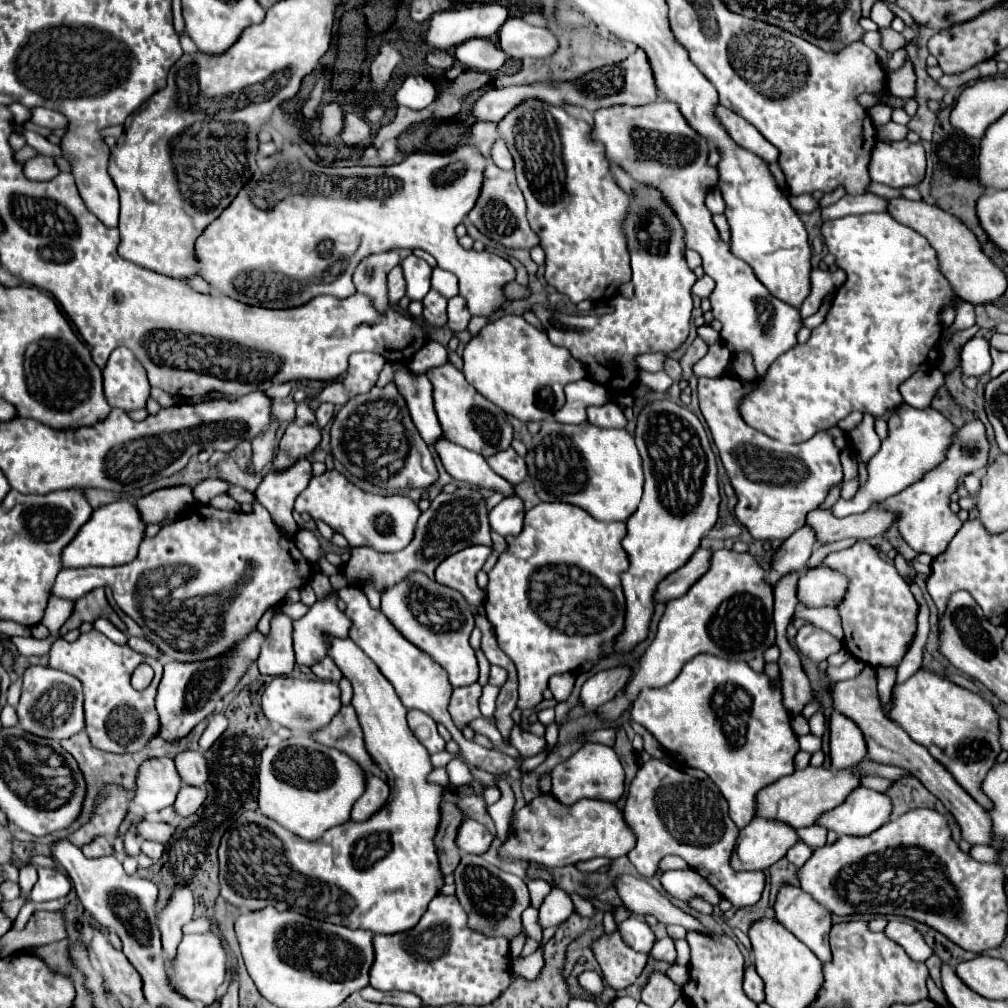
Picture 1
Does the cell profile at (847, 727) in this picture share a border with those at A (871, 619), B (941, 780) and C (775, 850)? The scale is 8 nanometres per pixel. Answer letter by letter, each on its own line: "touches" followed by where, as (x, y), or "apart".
A: apart
B: touches (856, 726)
C: apart

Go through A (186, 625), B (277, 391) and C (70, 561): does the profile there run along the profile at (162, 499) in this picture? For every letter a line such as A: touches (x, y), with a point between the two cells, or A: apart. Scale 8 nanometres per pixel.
A: touches (184, 511)
B: apart
C: touches (138, 514)

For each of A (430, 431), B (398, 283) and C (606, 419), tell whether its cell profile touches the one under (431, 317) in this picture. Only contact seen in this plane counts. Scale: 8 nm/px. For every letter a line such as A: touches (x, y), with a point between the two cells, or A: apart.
A: apart
B: apart
C: apart

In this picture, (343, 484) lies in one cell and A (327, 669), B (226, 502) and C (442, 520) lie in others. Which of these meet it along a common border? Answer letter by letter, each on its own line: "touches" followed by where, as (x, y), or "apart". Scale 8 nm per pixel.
A: apart
B: apart
C: touches (397, 550)

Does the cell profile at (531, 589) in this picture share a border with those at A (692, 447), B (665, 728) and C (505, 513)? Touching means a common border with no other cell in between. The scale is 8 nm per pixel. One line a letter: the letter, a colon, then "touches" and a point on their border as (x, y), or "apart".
A: touches (621, 585)
B: apart
C: touches (521, 528)

